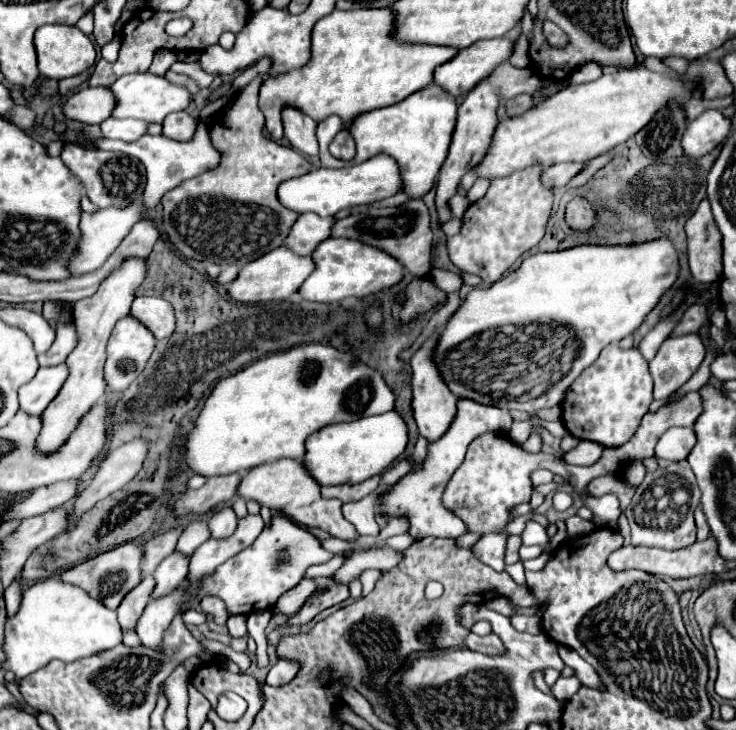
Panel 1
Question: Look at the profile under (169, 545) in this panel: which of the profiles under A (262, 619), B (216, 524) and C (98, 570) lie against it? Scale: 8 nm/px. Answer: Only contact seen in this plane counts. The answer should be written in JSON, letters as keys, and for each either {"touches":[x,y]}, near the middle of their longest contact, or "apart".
{"A":"apart","B":"apart","C":{"touches":[142,560]}}

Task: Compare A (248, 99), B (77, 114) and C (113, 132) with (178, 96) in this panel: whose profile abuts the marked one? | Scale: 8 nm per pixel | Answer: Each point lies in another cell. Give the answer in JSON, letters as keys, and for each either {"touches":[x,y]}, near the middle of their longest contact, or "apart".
{"A":"apart","B":{"touches":[115,100]},"C":{"touches":[131,118]}}

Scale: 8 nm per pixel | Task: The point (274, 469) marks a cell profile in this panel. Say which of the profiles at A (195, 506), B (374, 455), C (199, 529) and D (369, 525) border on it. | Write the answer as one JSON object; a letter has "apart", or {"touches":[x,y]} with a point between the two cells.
{"A":{"touches":[238,485]},"B":{"touches":[308,472]},"C":"apart","D":{"touches":[349,520]}}

